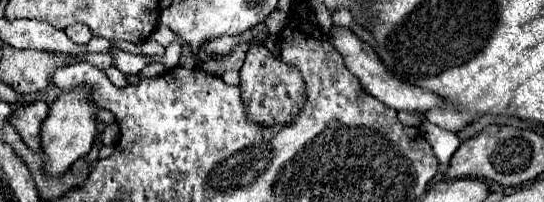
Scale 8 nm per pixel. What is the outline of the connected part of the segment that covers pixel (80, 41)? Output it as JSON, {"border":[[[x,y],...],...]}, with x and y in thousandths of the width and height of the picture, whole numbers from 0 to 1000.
{"border":[[[149,114],[127,124],[127,134],[119,144],[119,163],[123,163],[123,183],[127,183],[134,213],[142,213],[142,223],[160,223],[171,183],[167,144],[164,144],[160,124],[149,124]]]}

